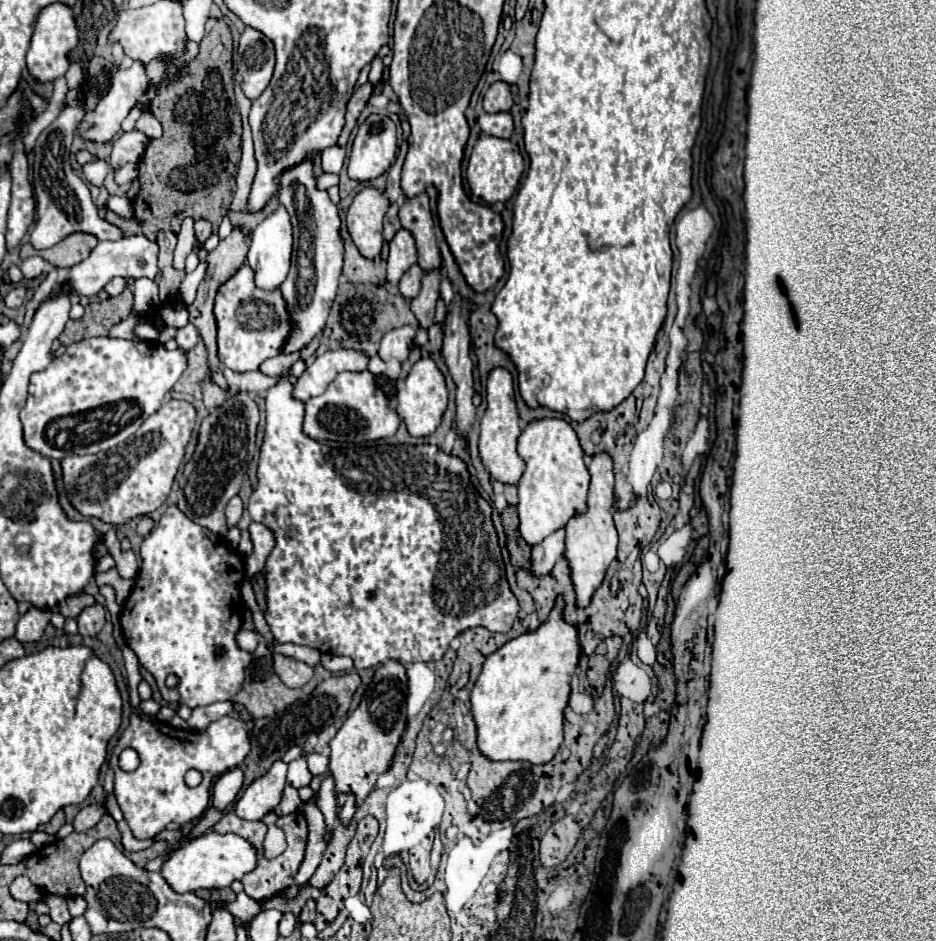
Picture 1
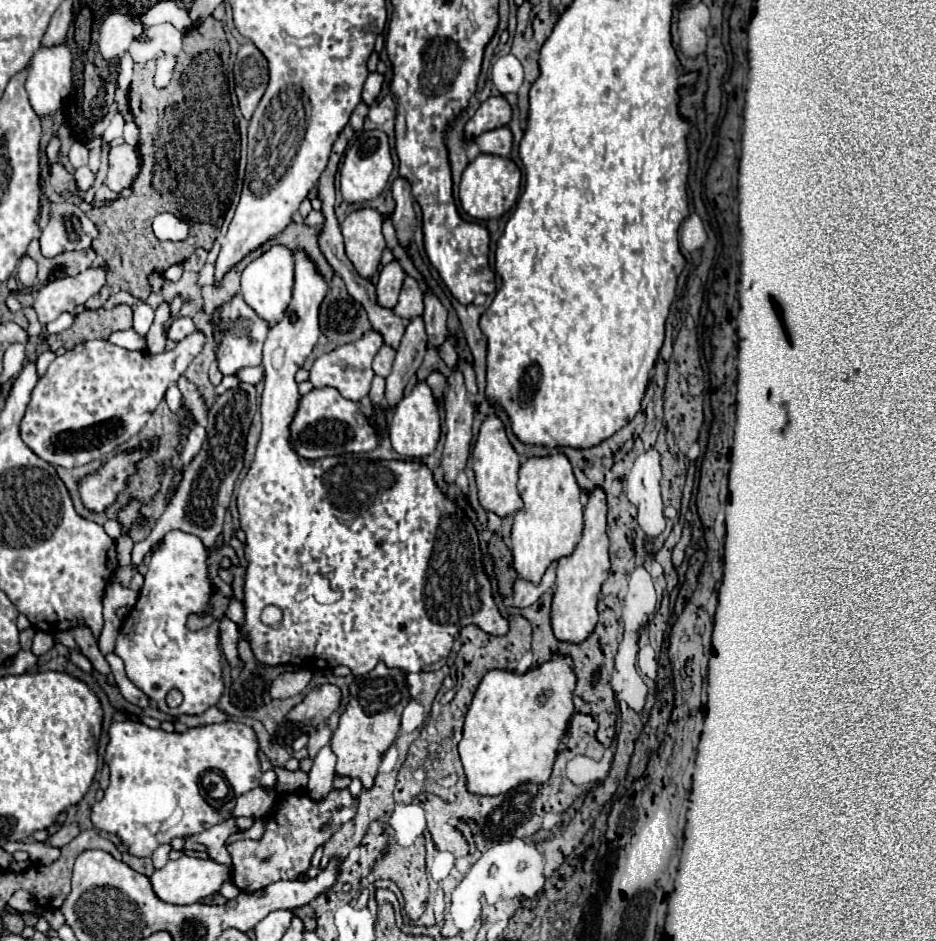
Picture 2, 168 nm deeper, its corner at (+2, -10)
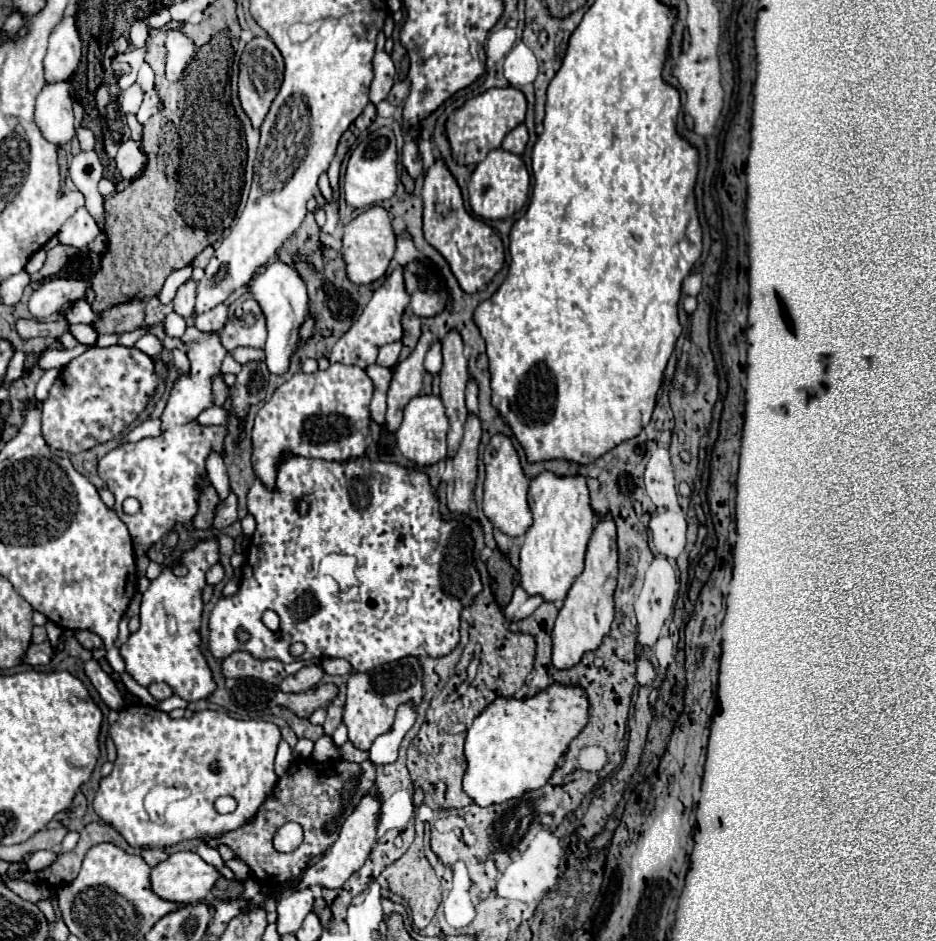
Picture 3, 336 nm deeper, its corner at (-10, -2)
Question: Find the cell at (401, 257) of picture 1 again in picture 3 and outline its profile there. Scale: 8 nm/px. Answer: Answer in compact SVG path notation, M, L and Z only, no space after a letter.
M397 267L397 269L385 279L385 283L373 293L371 301L367 303L367 307L365 307L365 311L361 313L361 317L357 319L357 323L335 343L329 361L331 361L331 363L357 365L357 367L361 367L361 369L365 369L367 365L373 365L375 359L377 359L379 347L383 347L385 343L401 341L401 337L403 337L401 317L403 317L403 311L405 311L407 305L409 305L409 295L407 295L405 285L403 285L403 271L401 271L401 267Z

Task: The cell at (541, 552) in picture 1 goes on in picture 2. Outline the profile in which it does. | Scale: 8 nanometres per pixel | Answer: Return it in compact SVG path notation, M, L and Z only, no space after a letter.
M553 561L547 567L547 573L543 575L543 581L539 581L539 585L535 585L531 581L517 579L513 585L513 605L515 607L527 607L527 605L535 603L547 589L555 587L555 567L557 567L557 561Z

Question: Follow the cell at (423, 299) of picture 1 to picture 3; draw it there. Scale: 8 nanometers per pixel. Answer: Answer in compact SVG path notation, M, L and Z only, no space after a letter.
M423 329L423 335L415 347L415 351L399 363L397 373L393 375L393 381L387 391L387 413L385 413L385 427L389 433L395 433L403 419L403 409L411 397L417 397L421 391L421 379L423 379L423 359L431 345L433 335L429 329Z

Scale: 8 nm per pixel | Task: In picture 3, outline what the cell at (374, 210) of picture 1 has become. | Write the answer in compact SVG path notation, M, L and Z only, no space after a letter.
M371 207L363 211L357 219L353 219L349 225L345 225L343 233L343 245L341 245L341 257L345 261L347 277L353 285L369 285L385 275L385 269L389 267L389 261L395 253L395 235L391 227L391 219L383 207Z

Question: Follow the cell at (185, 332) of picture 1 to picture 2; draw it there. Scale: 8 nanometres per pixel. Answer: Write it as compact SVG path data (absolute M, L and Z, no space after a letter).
M177 317L177 319L171 323L171 327L169 327L169 331L167 331L167 337L169 337L171 341L179 343L183 337L187 337L187 333L193 333L193 331L195 331L195 325L193 325L193 321L191 321L189 317Z

